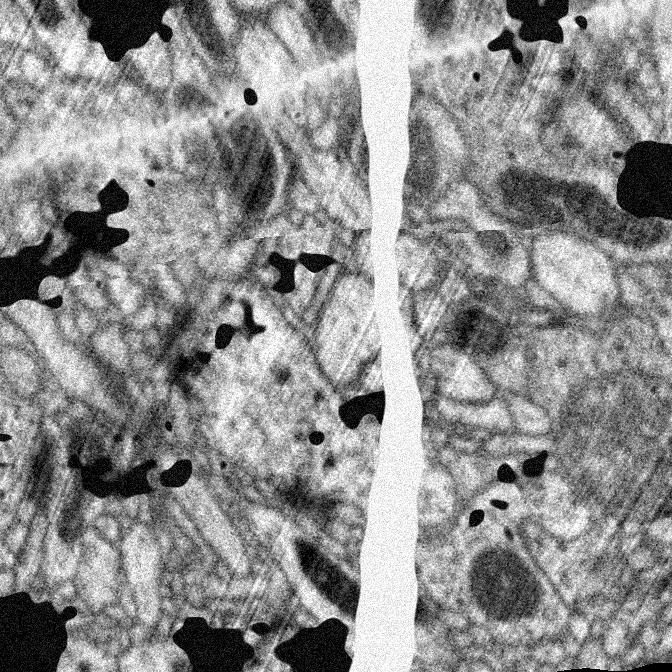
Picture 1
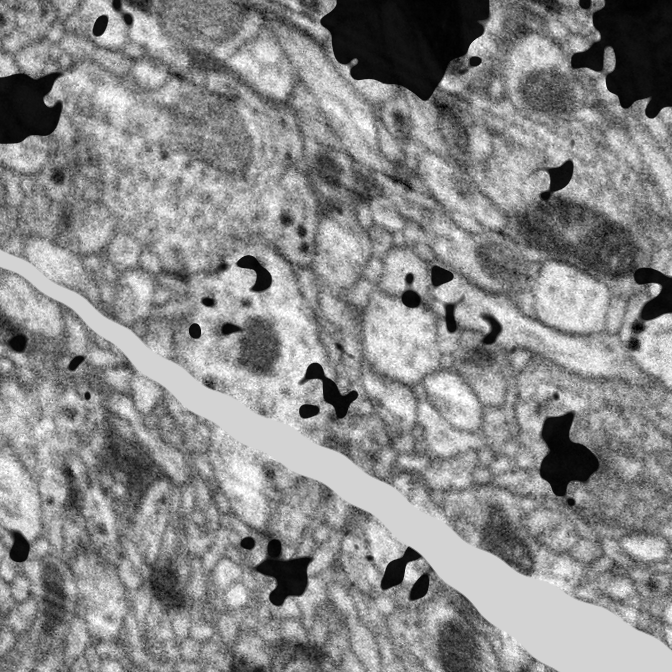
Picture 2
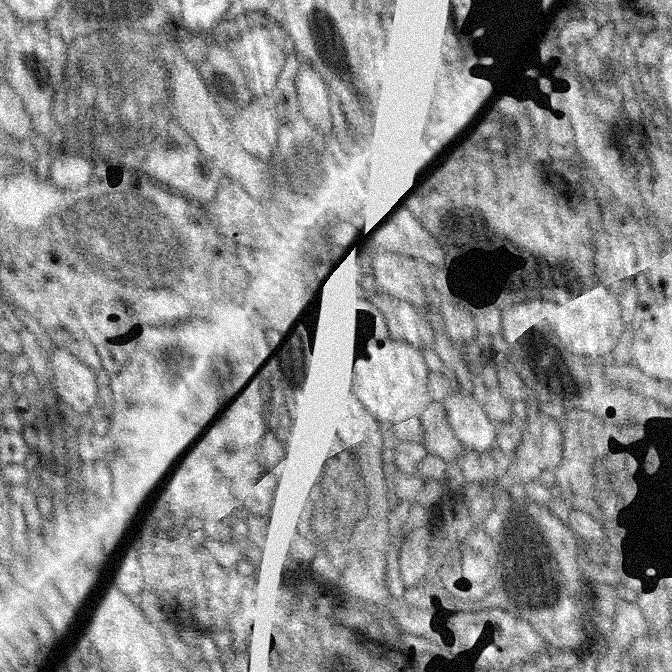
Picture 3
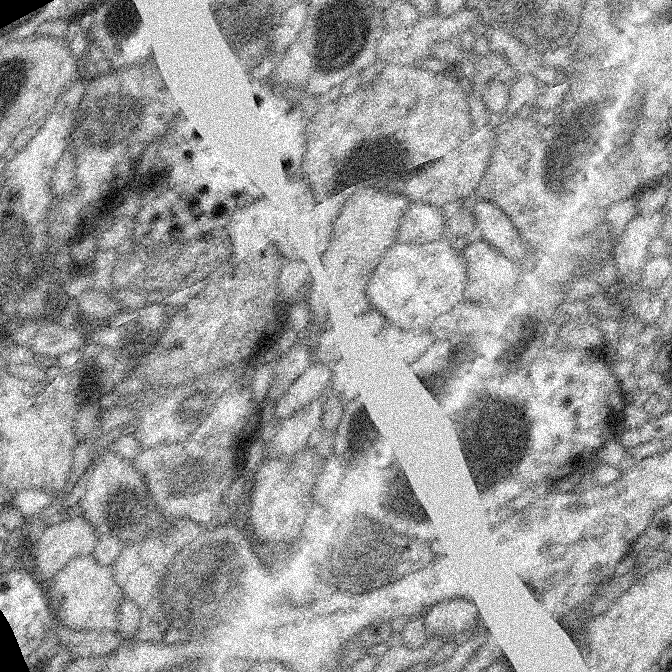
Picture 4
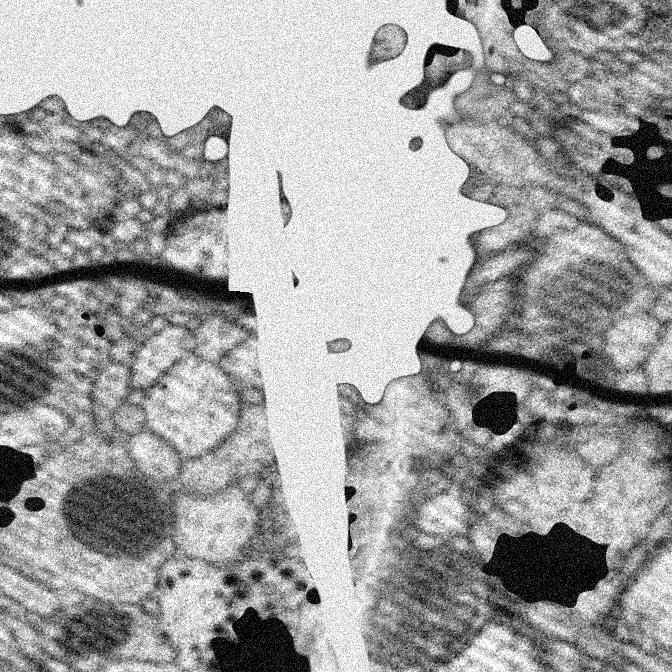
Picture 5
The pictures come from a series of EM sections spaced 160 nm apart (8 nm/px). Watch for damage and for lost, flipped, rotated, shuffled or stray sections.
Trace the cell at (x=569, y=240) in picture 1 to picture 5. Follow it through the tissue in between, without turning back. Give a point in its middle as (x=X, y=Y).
(x=214, y=531)

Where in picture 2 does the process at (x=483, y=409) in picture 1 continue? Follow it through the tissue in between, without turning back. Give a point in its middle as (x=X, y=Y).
(x=444, y=442)

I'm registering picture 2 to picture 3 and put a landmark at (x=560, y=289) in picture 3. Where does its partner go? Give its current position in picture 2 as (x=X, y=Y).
(x=583, y=249)

